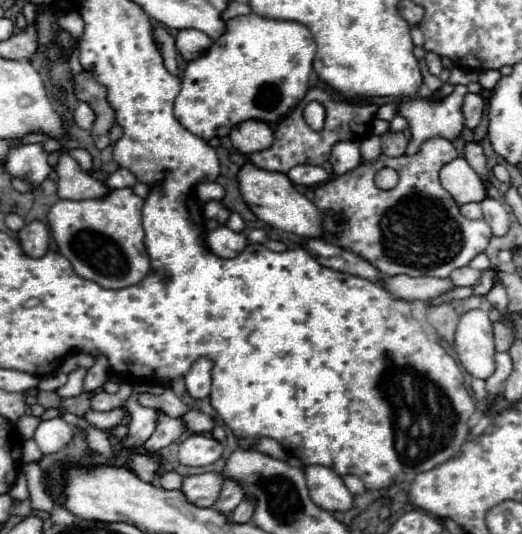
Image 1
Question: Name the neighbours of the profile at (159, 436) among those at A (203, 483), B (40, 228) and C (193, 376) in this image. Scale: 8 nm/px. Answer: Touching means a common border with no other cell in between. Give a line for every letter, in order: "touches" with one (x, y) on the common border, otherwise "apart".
A: apart
B: apart
C: apart

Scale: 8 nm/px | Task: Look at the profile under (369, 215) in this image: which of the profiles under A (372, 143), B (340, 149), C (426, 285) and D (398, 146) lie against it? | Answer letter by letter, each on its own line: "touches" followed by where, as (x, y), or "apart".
A: touches (372, 161)
B: touches (347, 170)
C: touches (417, 276)
D: touches (393, 156)

